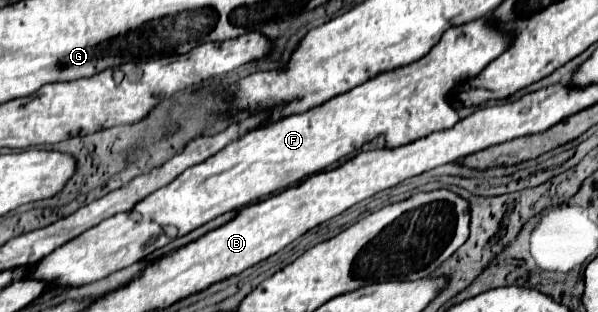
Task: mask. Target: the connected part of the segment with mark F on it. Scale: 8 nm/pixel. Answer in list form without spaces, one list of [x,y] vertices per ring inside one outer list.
[[[487,19],[451,27],[423,59],[383,71],[305,113],[245,133],[213,157],[185,169],[173,183],[151,193],[131,211],[117,213],[61,245],[33,265],[27,277],[45,281],[49,289],[85,287],[123,267],[143,261],[149,253],[227,211],[237,211],[261,197],[287,189],[303,177],[321,173],[377,135],[385,135],[385,147],[395,149],[435,131],[451,129],[461,117],[447,101],[449,91],[481,73],[509,47],[509,43],[511,37],[499,33]]]

